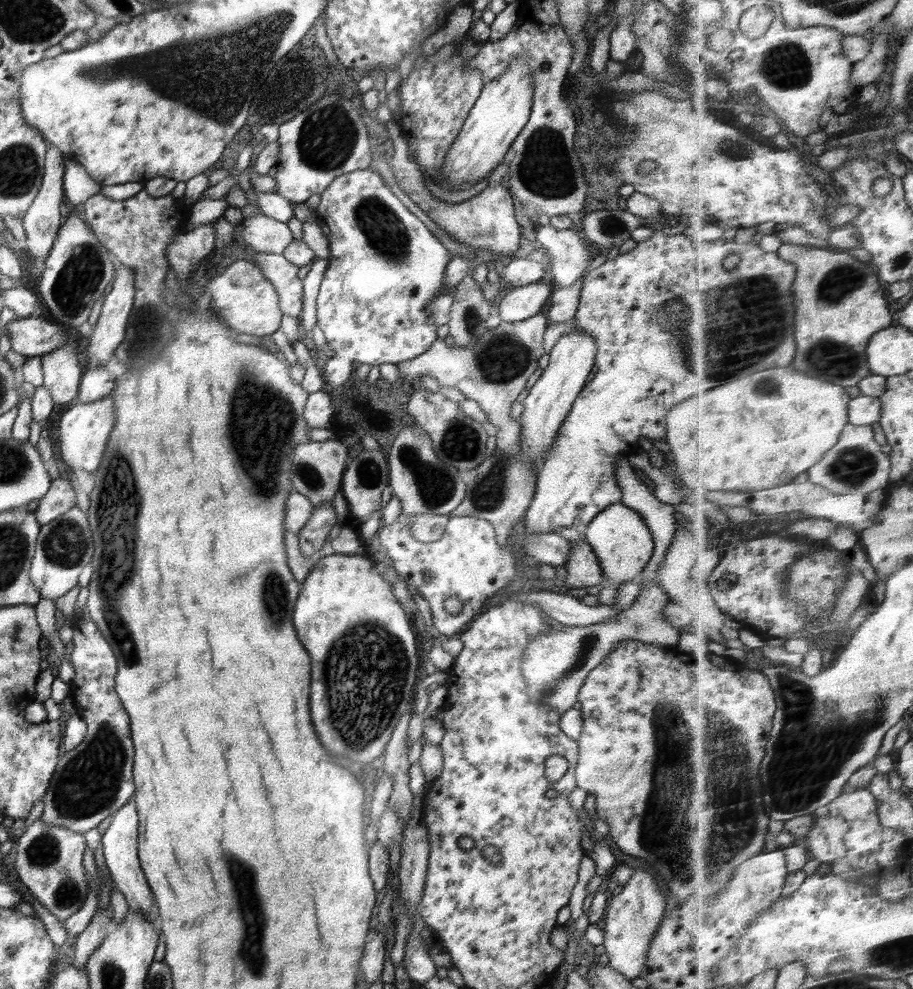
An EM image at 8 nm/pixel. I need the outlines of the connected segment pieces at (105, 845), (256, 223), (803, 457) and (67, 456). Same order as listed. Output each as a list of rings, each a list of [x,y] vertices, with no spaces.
[[[133,799],[114,813],[108,829],[102,835],[101,844],[111,880],[115,888],[124,894],[129,910],[137,910],[150,916],[152,900],[149,884],[139,862],[139,816]]]
[[[260,212],[241,221],[239,234],[247,249],[266,254],[282,255],[293,241],[292,231],[286,223],[274,220]]]
[[[774,368],[742,378],[736,386],[720,386],[706,396],[698,394],[675,404],[665,416],[665,441],[670,447],[679,480],[693,493],[776,488],[790,484],[794,478],[808,472],[840,442],[851,423],[851,402],[852,396],[843,385],[808,376],[796,368]]]
[[[112,395],[104,397],[102,400],[96,402],[82,404],[80,402],[72,405],[70,409],[62,414],[60,418],[60,425],[56,432],[56,443],[60,448],[60,456],[64,461],[65,465],[68,465],[72,472],[76,468],[82,468],[90,474],[94,473],[96,468],[99,467],[101,460],[103,460],[105,448],[107,448],[107,442],[110,438],[112,429],[114,428],[115,422],[115,398]]]

